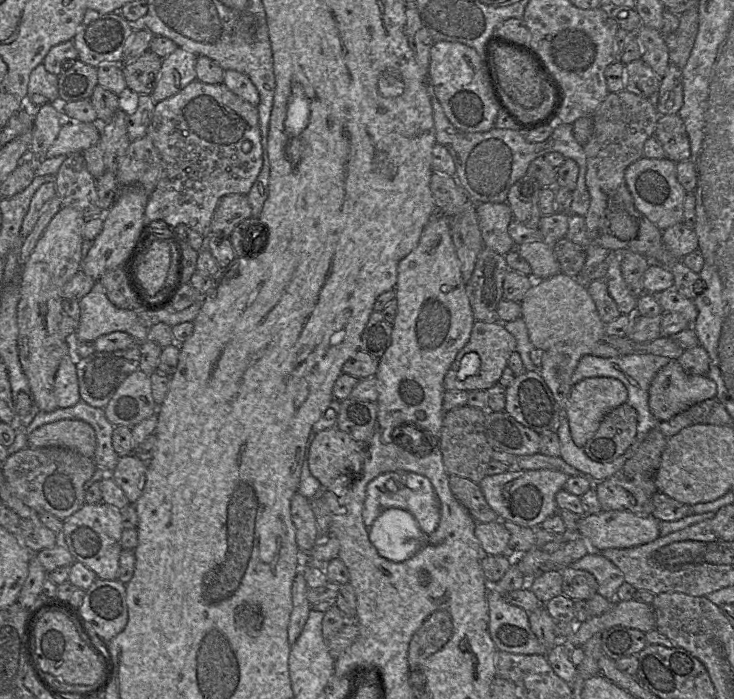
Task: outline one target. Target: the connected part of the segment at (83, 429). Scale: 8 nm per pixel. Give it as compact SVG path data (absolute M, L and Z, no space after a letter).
M63 419L45 424L28 435L30 448L65 447L93 458L96 435L92 426L83 420Z

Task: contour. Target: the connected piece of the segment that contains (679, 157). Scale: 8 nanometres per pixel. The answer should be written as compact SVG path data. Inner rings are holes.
M678 114L660 115L654 136L661 143L669 160L678 163L690 159L689 136Z

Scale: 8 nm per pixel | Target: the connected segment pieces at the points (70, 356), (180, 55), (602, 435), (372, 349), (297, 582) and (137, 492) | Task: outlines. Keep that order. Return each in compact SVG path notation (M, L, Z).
M68 353L61 359L55 375L55 396L59 408L74 406L81 400L76 358L73 353Z
M178 47L162 60L156 86L151 94L155 104L176 95L194 80L197 55Z
M625 402L604 416L583 450L595 462L611 463L632 445L636 438L637 425L636 409Z
M372 311L362 332L360 351L380 359L391 343L392 325L380 311Z
M300 569L292 584L292 612L288 625L288 641L292 646L299 638L311 610L311 604L307 599L307 584Z
M135 455L120 457L112 472L113 480L123 490L131 504L138 500L143 491L146 472L147 464Z

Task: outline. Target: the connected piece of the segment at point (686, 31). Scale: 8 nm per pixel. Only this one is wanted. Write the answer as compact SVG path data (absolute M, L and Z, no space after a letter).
M698 6L680 15L680 24L676 31L665 36L665 43L669 51L670 64L683 69L687 64L693 49L699 29Z

